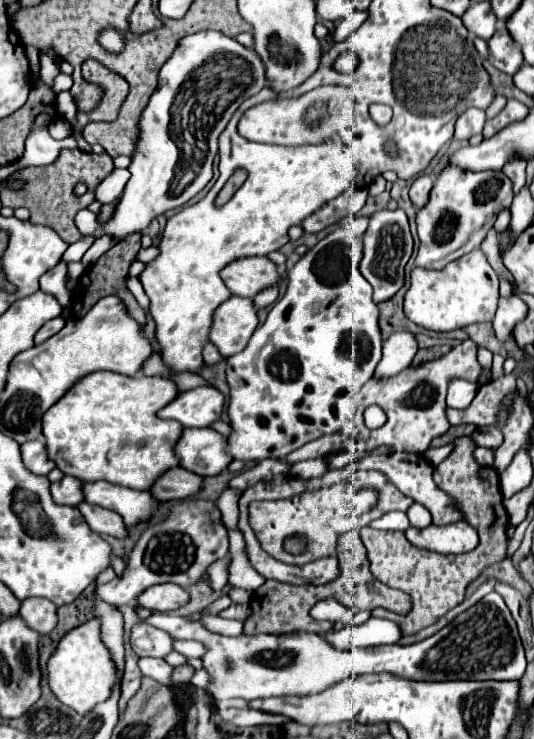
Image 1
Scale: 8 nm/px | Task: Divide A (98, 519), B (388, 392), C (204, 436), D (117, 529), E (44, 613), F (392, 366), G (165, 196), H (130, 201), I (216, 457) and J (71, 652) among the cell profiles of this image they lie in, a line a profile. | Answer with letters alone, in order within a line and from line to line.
A D
B
C I
E
F
G H
J

